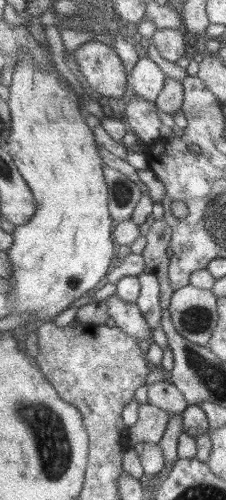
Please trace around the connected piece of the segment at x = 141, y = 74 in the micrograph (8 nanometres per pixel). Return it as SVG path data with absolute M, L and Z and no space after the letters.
M142 57L136 63L134 71L130 73L127 92L123 99L127 103L129 95L136 94L146 101L155 103L160 91L164 89L164 83L166 83L166 76L159 66L149 57Z

